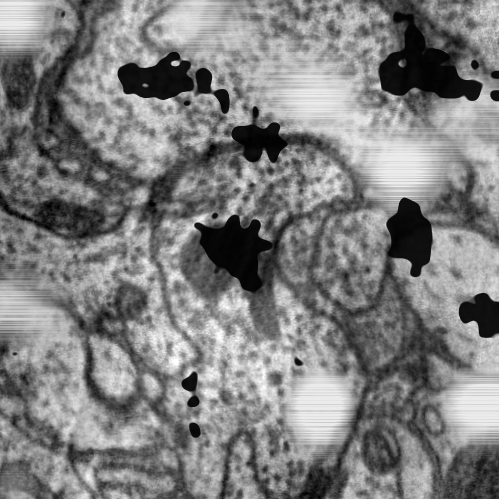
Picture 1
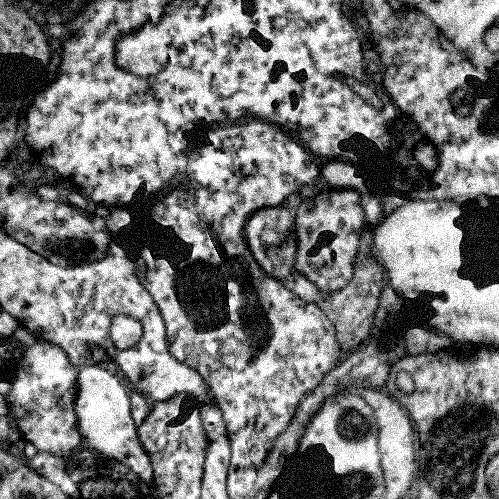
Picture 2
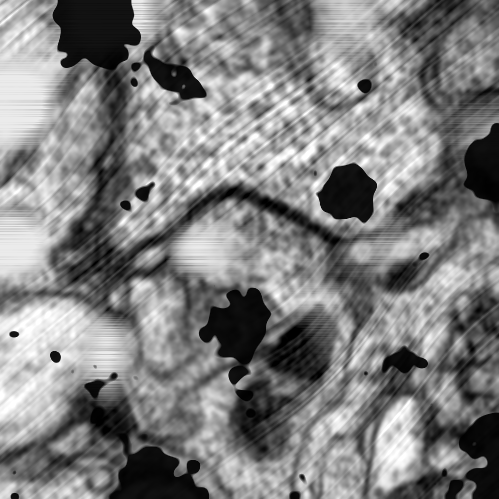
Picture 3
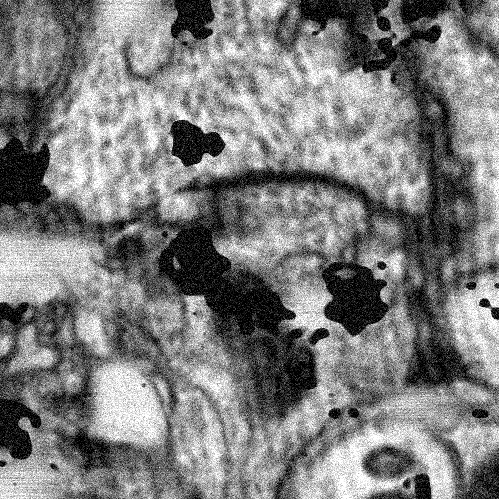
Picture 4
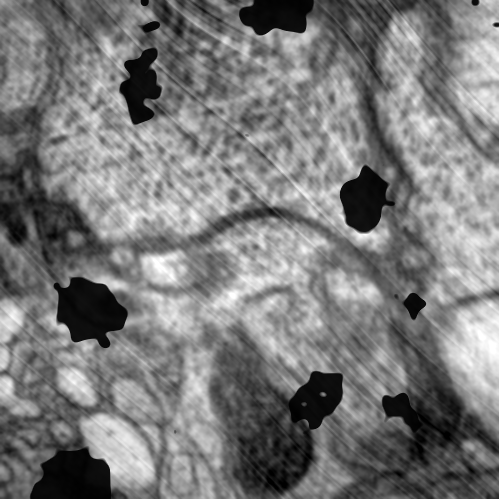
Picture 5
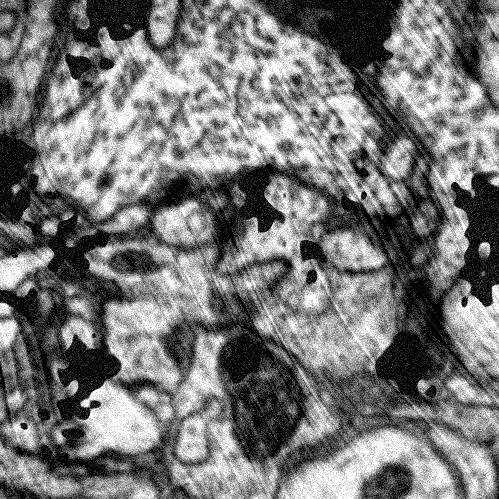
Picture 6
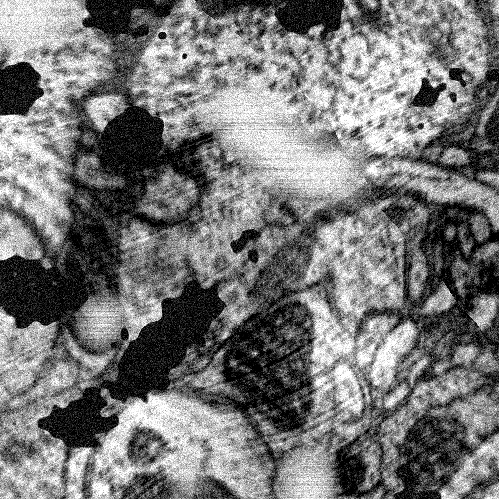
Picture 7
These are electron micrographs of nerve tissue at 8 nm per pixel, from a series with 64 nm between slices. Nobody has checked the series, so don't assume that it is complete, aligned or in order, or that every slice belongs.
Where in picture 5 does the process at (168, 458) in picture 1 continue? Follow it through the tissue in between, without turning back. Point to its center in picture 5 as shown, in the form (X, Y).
(119, 459)

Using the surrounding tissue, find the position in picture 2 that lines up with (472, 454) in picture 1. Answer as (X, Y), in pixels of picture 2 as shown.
(450, 416)

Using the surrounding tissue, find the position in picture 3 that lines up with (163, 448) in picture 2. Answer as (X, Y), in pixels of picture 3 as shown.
(349, 489)

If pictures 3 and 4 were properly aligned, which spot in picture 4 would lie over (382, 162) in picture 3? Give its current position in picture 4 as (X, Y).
(106, 154)

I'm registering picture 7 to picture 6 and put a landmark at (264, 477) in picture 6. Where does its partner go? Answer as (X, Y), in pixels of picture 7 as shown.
(275, 432)

